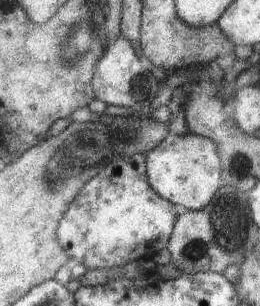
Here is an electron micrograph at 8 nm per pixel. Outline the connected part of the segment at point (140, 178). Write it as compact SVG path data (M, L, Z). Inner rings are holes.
M144 155L116 158L84 185L76 205L58 227L58 242L76 264L101 270L132 263L168 247L175 229L176 209L149 184Z

